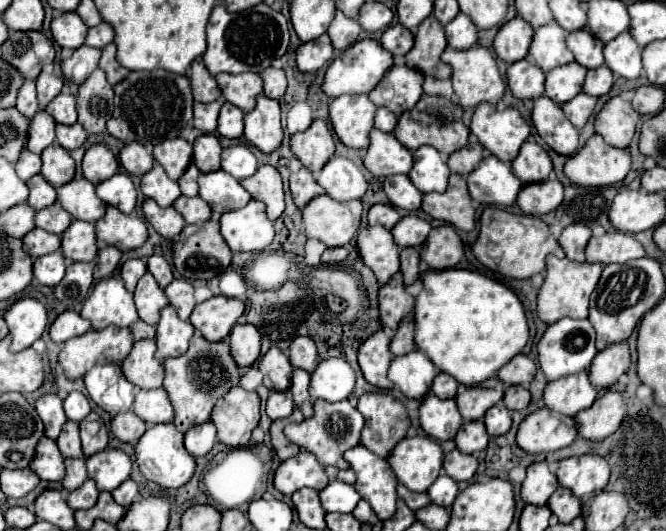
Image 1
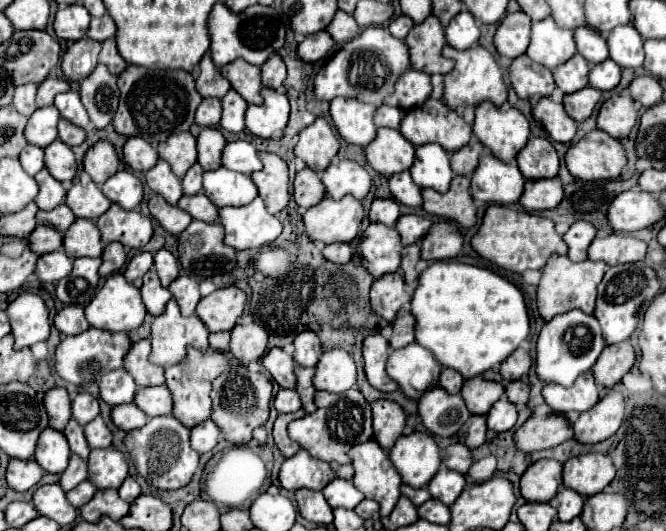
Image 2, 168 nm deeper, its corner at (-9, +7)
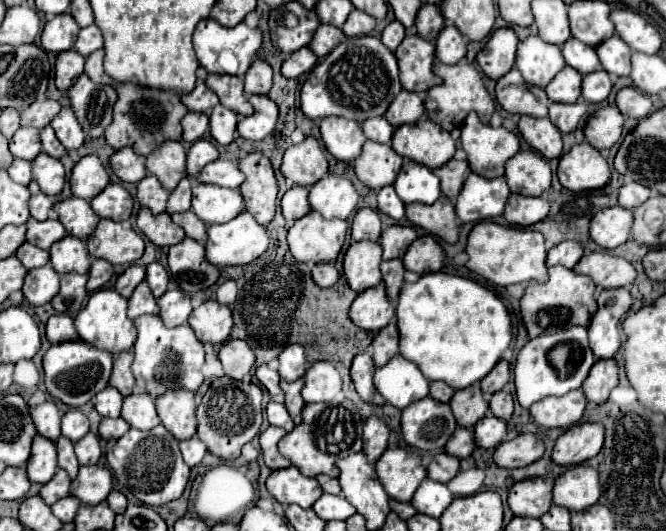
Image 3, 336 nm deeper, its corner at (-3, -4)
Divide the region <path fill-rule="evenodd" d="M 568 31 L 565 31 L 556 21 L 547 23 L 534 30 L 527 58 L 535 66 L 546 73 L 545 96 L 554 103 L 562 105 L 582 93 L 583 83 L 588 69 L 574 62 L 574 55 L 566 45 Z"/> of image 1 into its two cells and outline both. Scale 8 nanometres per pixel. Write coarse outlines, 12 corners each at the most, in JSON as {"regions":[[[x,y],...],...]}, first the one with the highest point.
{"regions":[[[556,21],[534,30],[527,58],[544,73],[574,62]],[[567,63],[546,74],[545,96],[562,105],[582,93],[588,69]]]}

